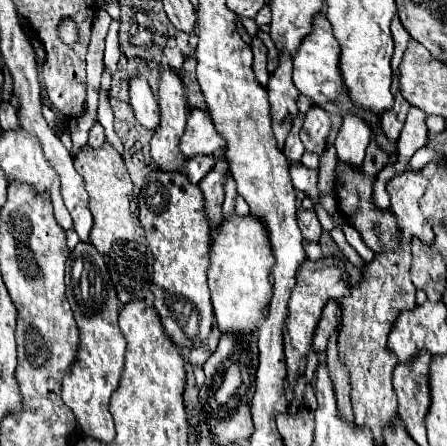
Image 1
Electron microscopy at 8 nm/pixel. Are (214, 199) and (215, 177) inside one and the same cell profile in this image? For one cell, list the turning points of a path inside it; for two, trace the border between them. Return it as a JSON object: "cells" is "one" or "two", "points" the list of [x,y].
{"cells":"one","points":[[207,188]]}

